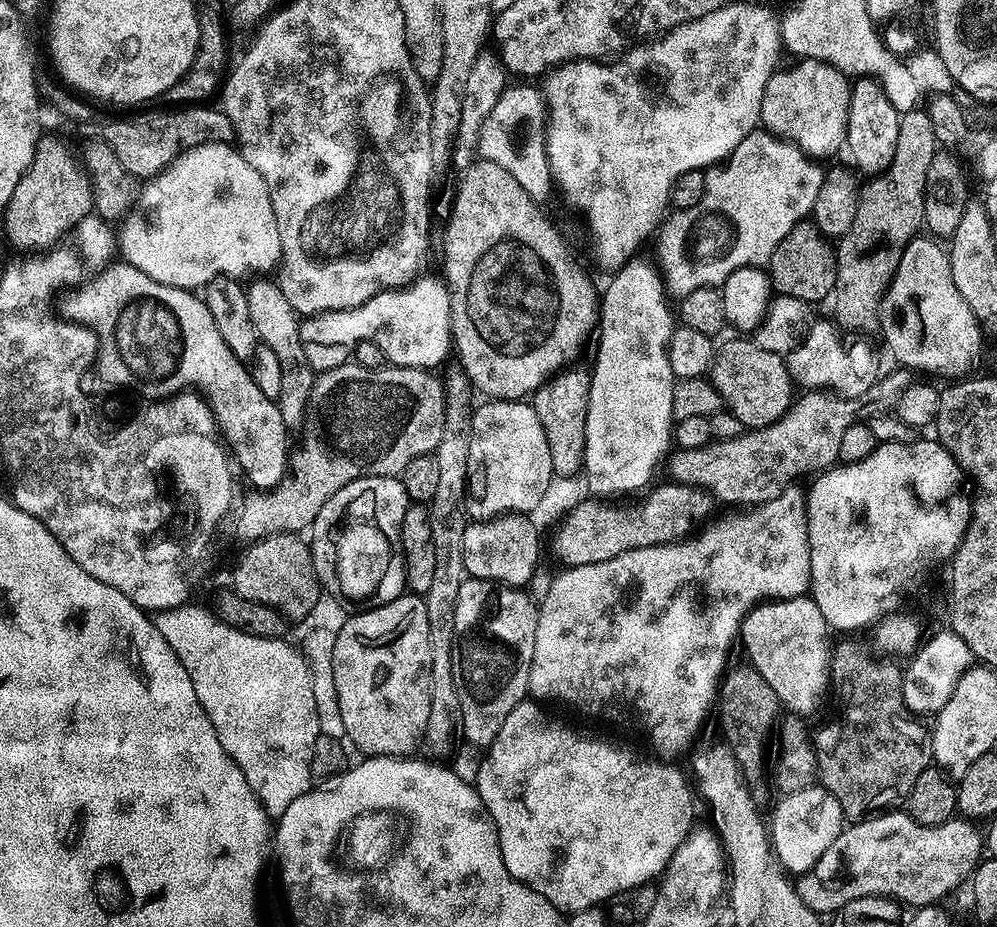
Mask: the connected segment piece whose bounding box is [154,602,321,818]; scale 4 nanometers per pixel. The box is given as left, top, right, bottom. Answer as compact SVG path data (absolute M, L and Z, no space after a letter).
M195 602L155 613L154 623L158 634L162 634L162 638L166 638L170 650L174 650L174 654L178 654L178 662L182 662L182 666L186 666L186 674L190 674L190 682L194 682L194 694L198 694L198 702L202 702L202 710L206 710L206 714L218 734L218 742L222 742L222 750L226 750L226 754L230 754L230 758L234 758L234 762L242 770L242 774L246 774L246 782L250 782L250 790L254 790L254 794L259 798L260 804L266 809L269 817L279 818L282 814L286 814L286 809L290 807L290 802L294 802L294 798L302 798L302 794L312 791L314 787L310 758L312 757L312 748L321 735L318 714L314 710L314 686L310 686L310 670L304 660L303 651L297 645L295 648L294 645L287 644L287 639L284 638L251 636L242 630L232 628L220 621L216 617L215 611L208 609L207 612L206 609L199 608Z

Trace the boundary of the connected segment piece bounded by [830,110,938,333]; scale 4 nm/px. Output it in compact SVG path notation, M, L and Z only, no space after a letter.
M913 110L901 115L898 126L898 146L894 146L894 158L885 172L873 176L860 189L858 214L854 214L854 222L850 230L839 237L836 249L836 286L831 297L831 315L837 329L848 332L877 331L880 323L880 304L888 292L888 284L898 270L898 262L911 240L915 240L918 233L925 227L923 216L924 191L926 190L926 176L931 159L938 151L938 141L934 134L934 126L930 122L927 111Z

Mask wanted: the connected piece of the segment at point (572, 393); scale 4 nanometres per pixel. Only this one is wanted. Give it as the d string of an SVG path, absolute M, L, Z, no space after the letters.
M564 370L559 374L548 379L537 392L533 392L530 397L530 403L532 408L538 414L538 422L542 422L542 430L546 434L546 446L550 446L550 466L552 467L553 473L557 477L575 477L577 473L584 467L584 451L586 450L586 410L588 409L588 386L590 383L590 376L587 371L584 372L568 372L572 370Z

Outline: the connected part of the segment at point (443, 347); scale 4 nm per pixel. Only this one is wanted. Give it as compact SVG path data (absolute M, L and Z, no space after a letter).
M421 275L405 287L372 296L357 308L339 308L336 312L303 317L300 337L312 369L321 373L349 363L358 344L369 340L381 347L389 365L436 370L454 346L448 285L436 276Z

